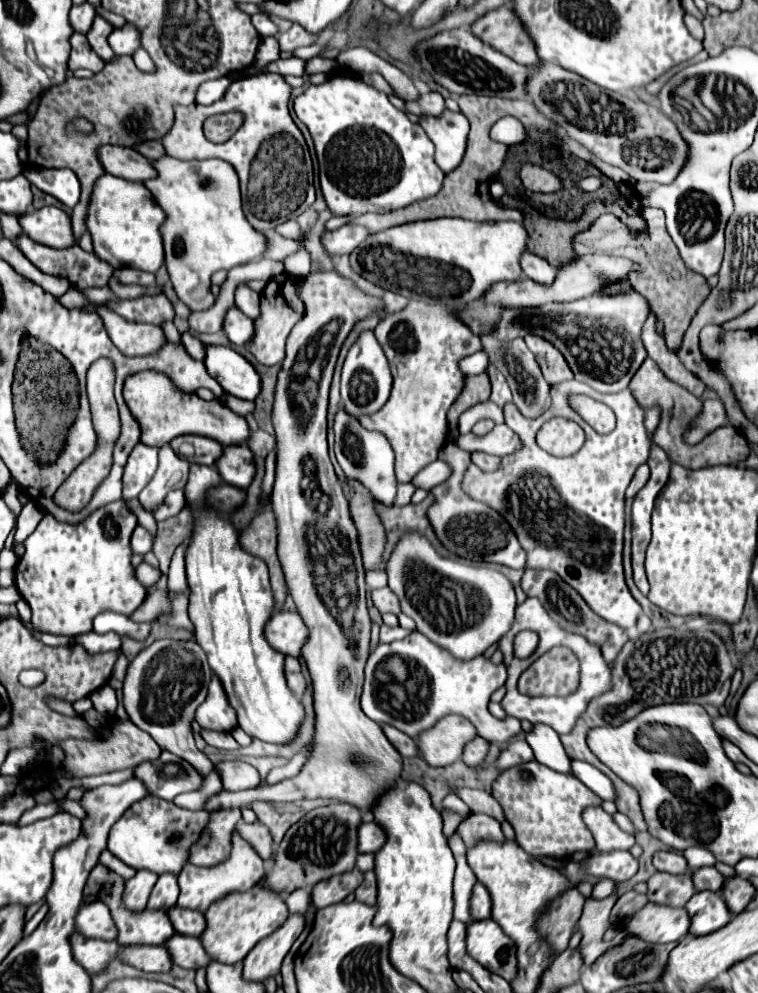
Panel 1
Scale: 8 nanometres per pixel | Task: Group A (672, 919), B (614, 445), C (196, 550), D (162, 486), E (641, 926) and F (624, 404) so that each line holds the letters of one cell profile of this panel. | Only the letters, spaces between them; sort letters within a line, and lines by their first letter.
A E
B F
C
D

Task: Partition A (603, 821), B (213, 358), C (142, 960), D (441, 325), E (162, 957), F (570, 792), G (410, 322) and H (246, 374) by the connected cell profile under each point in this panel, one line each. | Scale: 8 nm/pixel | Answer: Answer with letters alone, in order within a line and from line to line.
A
B H
C E
D G
F

